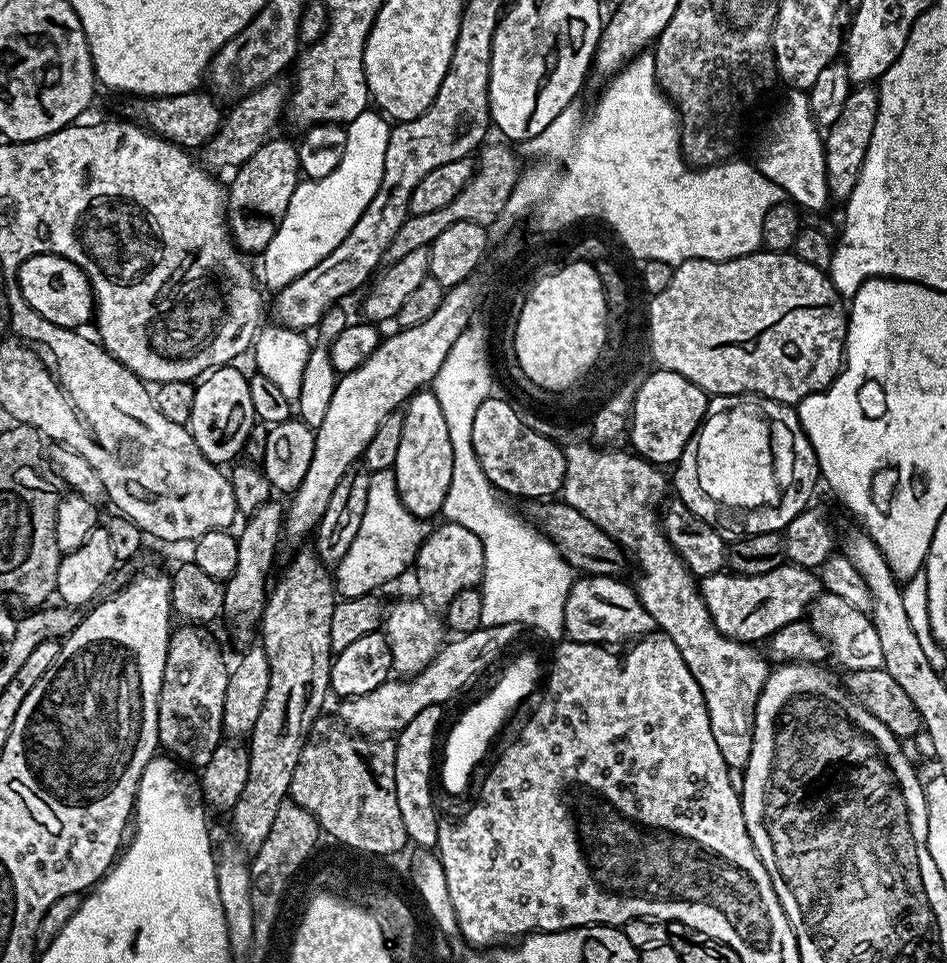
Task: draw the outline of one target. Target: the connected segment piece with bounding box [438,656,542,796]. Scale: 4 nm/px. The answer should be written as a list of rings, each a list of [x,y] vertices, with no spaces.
[[[520,656],[516,660],[516,666],[512,666],[505,670],[496,680],[496,685],[485,694],[481,700],[476,700],[460,717],[456,720],[456,725],[448,732],[448,737],[443,737],[442,752],[444,748],[444,761],[438,764],[438,784],[445,788],[452,796],[460,796],[468,788],[468,783],[472,780],[472,775],[476,772],[476,767],[484,760],[484,755],[488,752],[488,747],[492,744],[492,739],[500,732],[500,727],[508,720],[508,715],[537,688],[542,680],[542,672],[540,676],[540,664],[532,656]]]

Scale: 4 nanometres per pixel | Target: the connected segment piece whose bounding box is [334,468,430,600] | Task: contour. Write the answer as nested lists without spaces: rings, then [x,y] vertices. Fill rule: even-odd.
[[[393,469],[378,470],[371,473],[372,481],[366,498],[366,510],[362,514],[362,522],[358,526],[358,534],[354,534],[354,542],[346,550],[341,559],[334,565],[334,587],[345,600],[367,596],[375,593],[375,588],[383,586],[387,580],[396,580],[404,571],[411,569],[416,563],[416,554],[425,538],[428,537],[430,524],[427,519],[410,514],[398,494],[396,473]]]

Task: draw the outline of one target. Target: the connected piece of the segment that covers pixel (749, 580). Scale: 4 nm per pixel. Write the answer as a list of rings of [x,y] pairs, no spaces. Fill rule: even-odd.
[[[791,562],[766,570],[766,574],[737,576],[731,570],[715,572],[703,577],[698,587],[714,626],[741,642],[764,642],[779,634],[782,626],[801,619],[822,592],[819,575],[813,569]]]

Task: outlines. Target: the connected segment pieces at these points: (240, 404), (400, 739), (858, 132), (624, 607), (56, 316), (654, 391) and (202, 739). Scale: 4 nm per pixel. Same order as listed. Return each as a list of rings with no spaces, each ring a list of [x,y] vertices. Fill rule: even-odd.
[[[224,365],[207,373],[197,384],[194,394],[193,409],[188,423],[188,429],[195,440],[195,445],[201,450],[208,461],[222,466],[235,461],[244,448],[245,440],[256,423],[253,414],[253,402],[250,397],[250,388],[247,375],[236,369],[235,365]]]
[[[439,704],[430,706],[418,714],[395,737],[396,761],[394,762],[394,786],[398,798],[398,811],[402,814],[404,835],[424,850],[436,848],[436,808],[432,805],[432,784],[434,788],[434,760],[432,764],[432,751],[437,751],[438,736],[436,731],[440,728],[440,719],[445,709]]]
[[[856,86],[848,93],[842,114],[826,129],[824,157],[826,158],[826,182],[833,201],[847,201],[852,187],[858,182],[866,150],[870,146],[870,134],[874,134],[874,122],[880,105],[880,93],[872,86]]]
[[[584,574],[573,579],[570,594],[566,598],[566,614],[564,615],[564,630],[567,639],[578,643],[613,646],[612,644],[618,643],[619,640],[632,642],[639,637],[647,636],[650,632],[657,631],[656,620],[650,618],[650,614],[642,606],[633,585],[623,584],[622,581],[623,579],[614,576],[593,576],[591,574]]]
[[[47,252],[26,258],[22,262],[20,273],[16,276],[22,290],[22,298],[46,322],[54,322],[54,326],[62,326],[73,330],[79,329],[79,324],[84,324],[93,319],[94,297],[88,276],[74,262],[64,256],[55,256]]]
[[[655,370],[645,375],[642,386],[636,392],[630,417],[631,451],[642,459],[657,466],[675,465],[684,447],[695,436],[707,414],[710,397],[694,382],[663,370]]]
[[[177,627],[169,637],[162,690],[159,692],[159,740],[161,747],[175,759],[203,768],[224,738],[222,711],[230,668],[199,627],[182,627]]]

